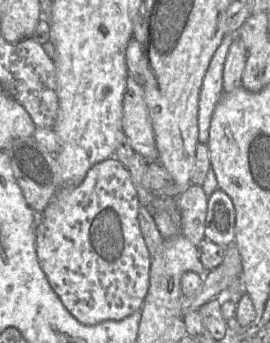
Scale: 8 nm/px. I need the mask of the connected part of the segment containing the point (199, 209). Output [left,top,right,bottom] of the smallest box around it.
[178,184,208,245]

